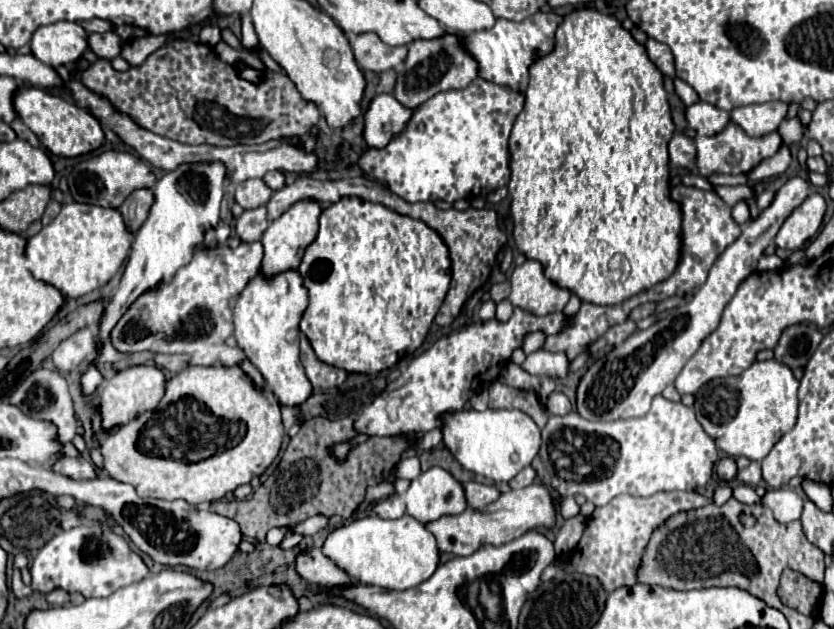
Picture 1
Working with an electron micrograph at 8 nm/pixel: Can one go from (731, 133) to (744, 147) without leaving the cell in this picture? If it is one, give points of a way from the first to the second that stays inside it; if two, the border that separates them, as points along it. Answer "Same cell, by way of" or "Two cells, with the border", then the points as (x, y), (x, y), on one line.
Same cell, by way of (734, 144)

